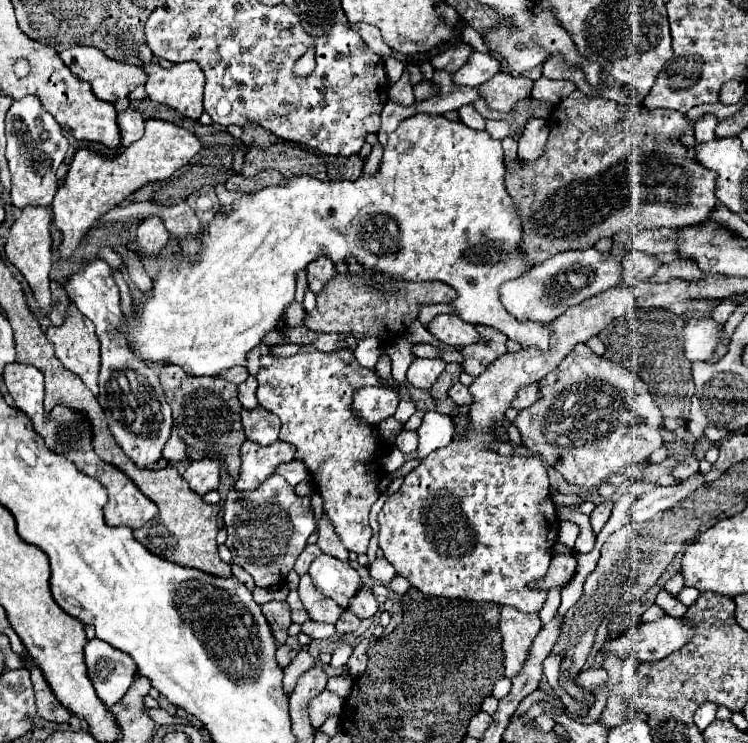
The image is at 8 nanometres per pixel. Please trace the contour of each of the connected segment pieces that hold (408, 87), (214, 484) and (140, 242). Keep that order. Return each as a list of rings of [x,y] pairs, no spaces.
[[[404,69],[402,77],[398,83],[390,85],[390,95],[392,99],[396,99],[402,105],[412,105],[414,103],[414,95],[412,95],[412,83],[408,79],[408,69]]]
[[[202,459],[192,461],[190,467],[182,473],[184,481],[190,485],[190,489],[198,495],[204,495],[212,489],[218,489],[220,483],[220,461],[215,459]]]
[[[146,217],[140,223],[140,227],[138,227],[138,235],[136,235],[136,241],[134,241],[134,249],[138,253],[154,255],[168,241],[170,241],[170,233],[168,233],[164,221],[160,217]]]

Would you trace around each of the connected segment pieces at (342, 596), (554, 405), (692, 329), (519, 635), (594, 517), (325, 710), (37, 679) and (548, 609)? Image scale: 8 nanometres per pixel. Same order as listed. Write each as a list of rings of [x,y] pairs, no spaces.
[[[326,553],[316,557],[310,565],[310,577],[318,591],[334,601],[338,601],[342,607],[348,605],[348,599],[358,591],[362,585],[358,571],[348,563],[334,559]]]
[[[578,343],[564,357],[564,361],[538,383],[538,393],[540,399],[532,407],[518,413],[514,425],[520,431],[522,445],[530,449],[534,455],[540,455],[544,461],[548,461],[548,465],[552,465],[558,473],[562,473],[562,477],[570,485],[594,491],[612,473],[630,465],[646,463],[650,455],[664,445],[662,441],[664,417],[658,405],[654,403],[646,383],[626,367],[592,353],[592,349],[586,347],[584,343]]]
[[[690,319],[684,327],[684,353],[690,361],[706,361],[724,339],[724,327],[714,319]]]
[[[504,605],[500,611],[500,633],[504,639],[504,667],[506,677],[514,677],[534,641],[534,637],[540,631],[540,619],[536,613],[522,613],[516,607]]]
[[[602,503],[602,505],[598,505],[598,507],[592,511],[592,515],[590,515],[590,525],[592,525],[592,531],[594,531],[594,533],[600,533],[600,529],[602,529],[604,523],[606,523],[606,519],[610,517],[610,509],[612,509],[612,503]]]
[[[322,691],[320,695],[316,695],[310,703],[308,703],[308,717],[312,727],[320,727],[328,717],[332,715],[340,715],[344,701],[330,691]]]
[[[32,663],[28,667],[28,671],[32,673],[32,683],[34,683],[34,691],[36,691],[36,707],[38,707],[38,715],[42,719],[48,721],[56,721],[56,723],[64,723],[70,719],[70,711],[66,707],[62,707],[62,703],[56,699],[56,695],[52,695],[52,689],[48,685],[48,681],[44,679],[42,671],[38,669],[36,663]]]
[[[554,589],[554,591],[548,591],[548,599],[546,599],[546,603],[544,603],[544,615],[540,615],[542,627],[546,627],[546,625],[554,619],[558,607],[560,607],[560,593],[558,593],[556,589]]]

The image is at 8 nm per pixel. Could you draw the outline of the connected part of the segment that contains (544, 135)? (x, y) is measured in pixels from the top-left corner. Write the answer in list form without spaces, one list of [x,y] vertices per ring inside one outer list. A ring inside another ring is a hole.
[[[530,119],[520,141],[518,141],[518,155],[524,161],[534,161],[542,155],[544,143],[548,139],[548,125],[544,119]]]

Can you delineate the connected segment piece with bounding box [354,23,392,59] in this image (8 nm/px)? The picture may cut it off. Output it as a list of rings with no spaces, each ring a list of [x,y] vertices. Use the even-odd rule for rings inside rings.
[[[360,23],[360,25],[356,25],[354,29],[358,29],[358,33],[360,33],[362,39],[366,41],[366,45],[368,45],[376,55],[380,55],[382,59],[388,59],[388,57],[392,55],[392,49],[382,41],[382,35],[380,35],[378,27],[374,27],[374,25],[366,25],[366,23]]]

